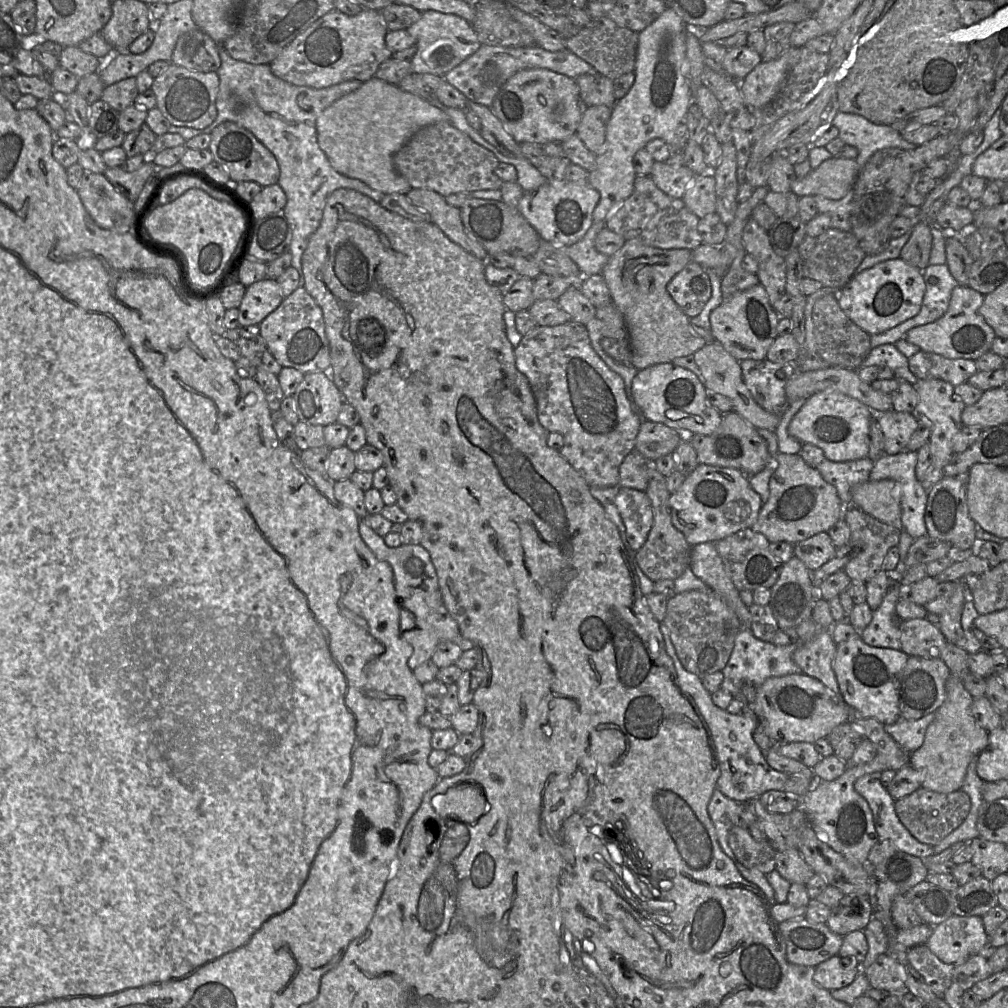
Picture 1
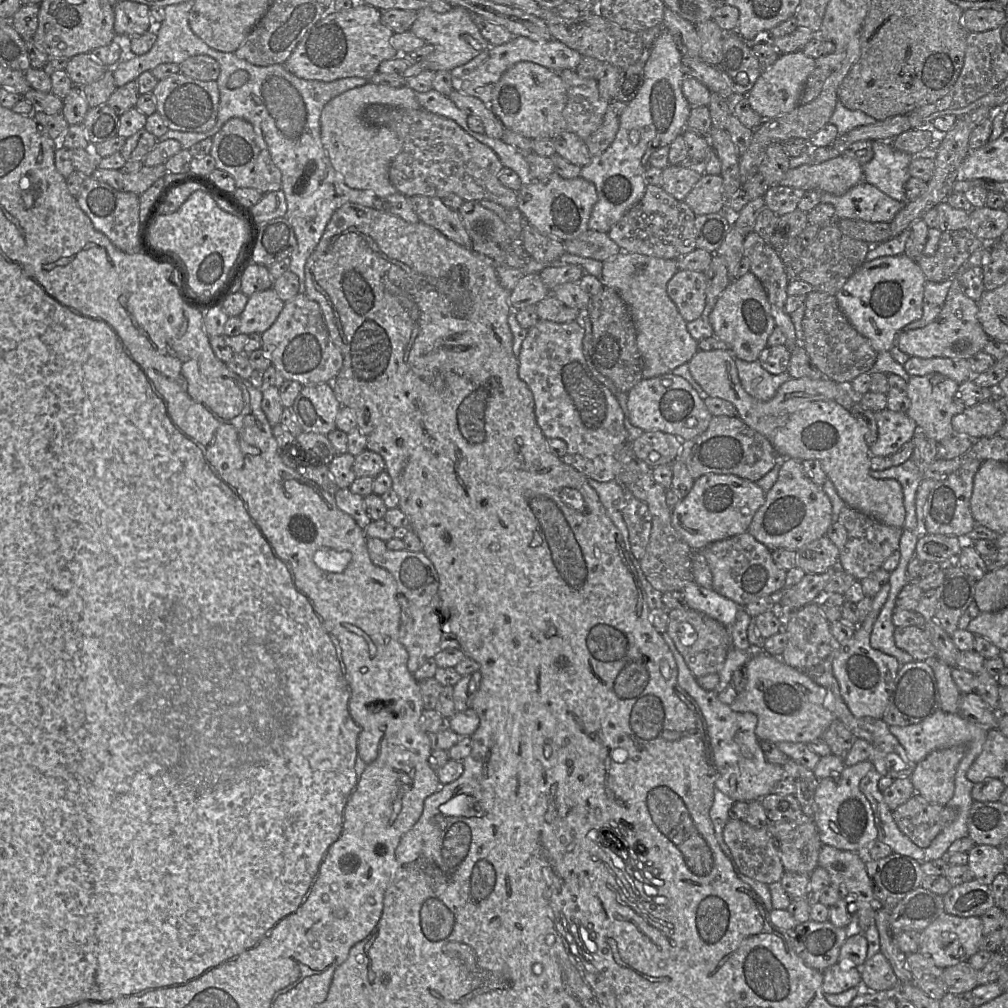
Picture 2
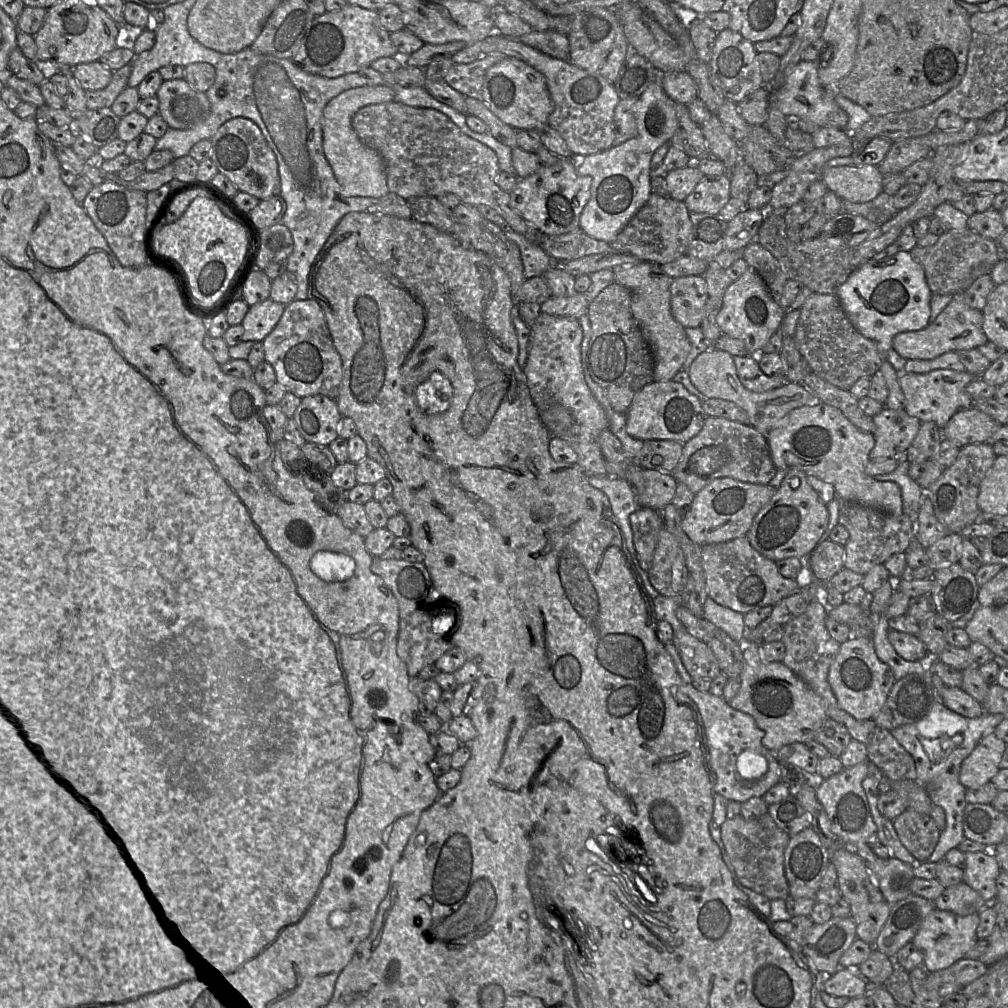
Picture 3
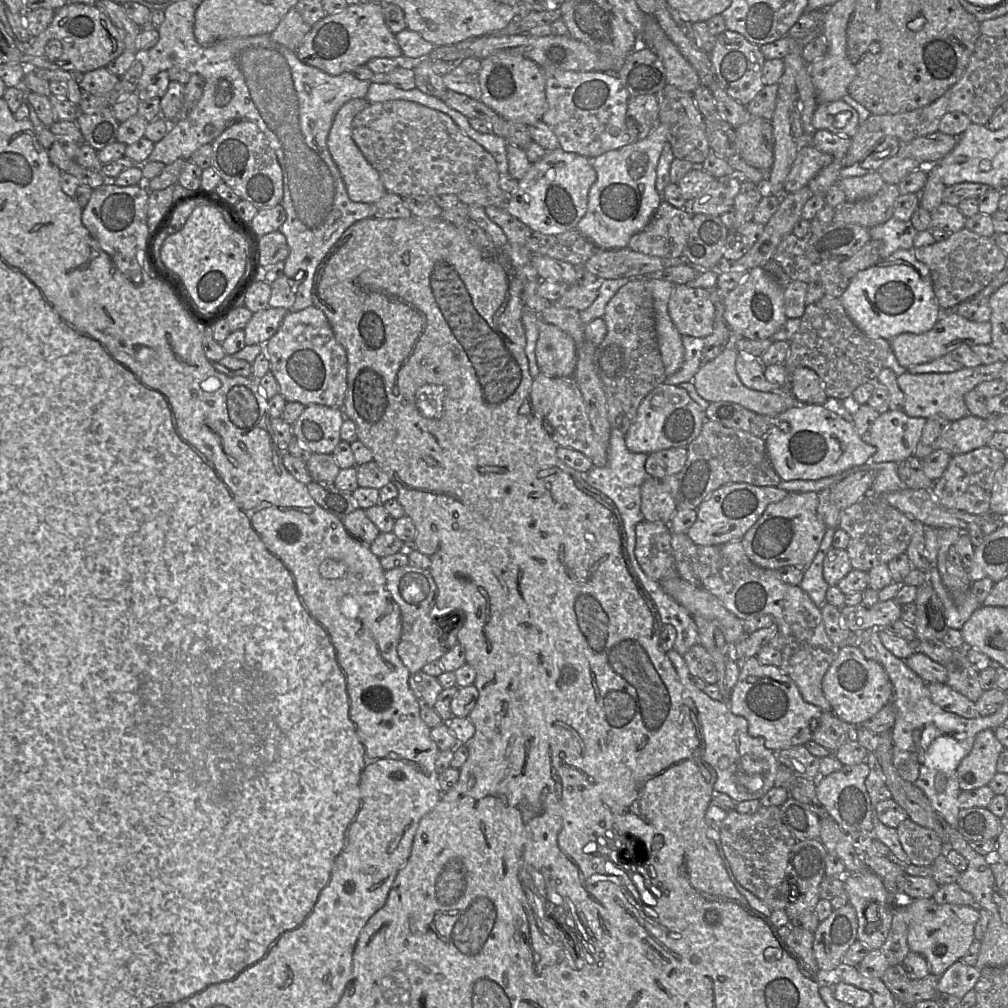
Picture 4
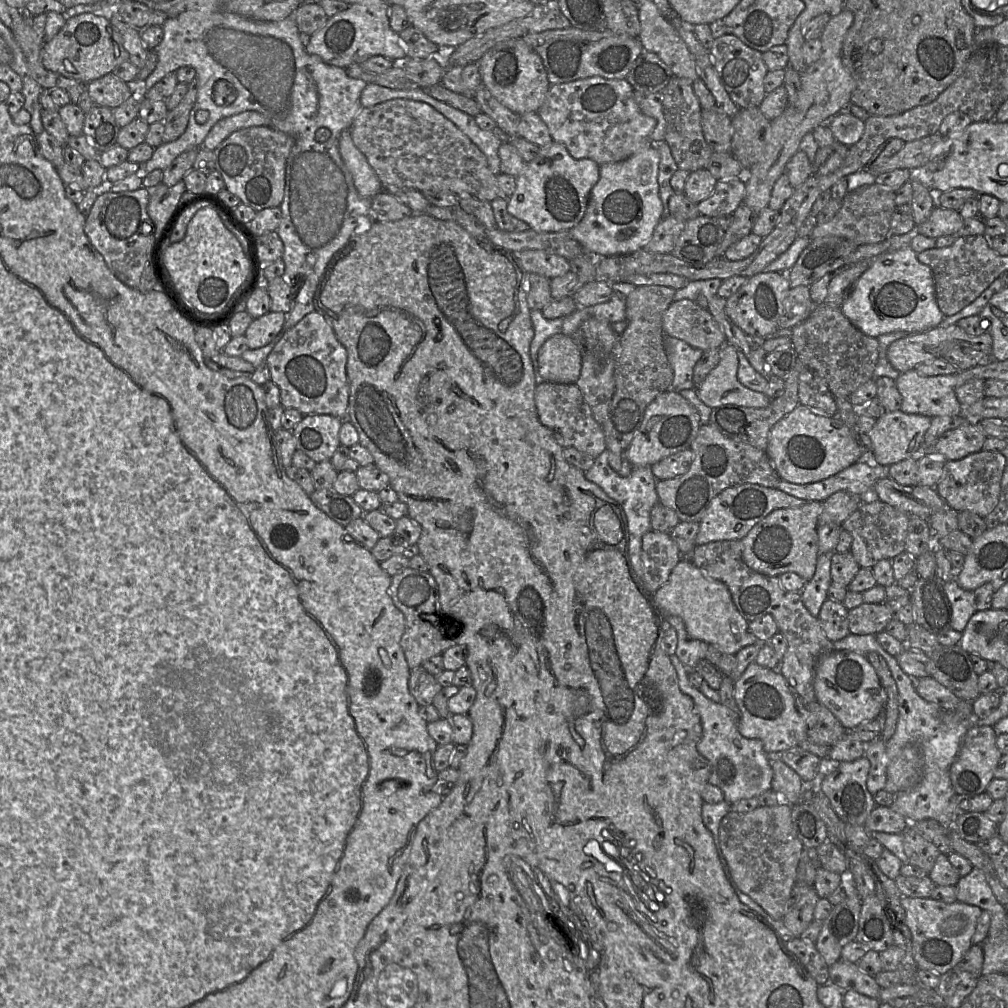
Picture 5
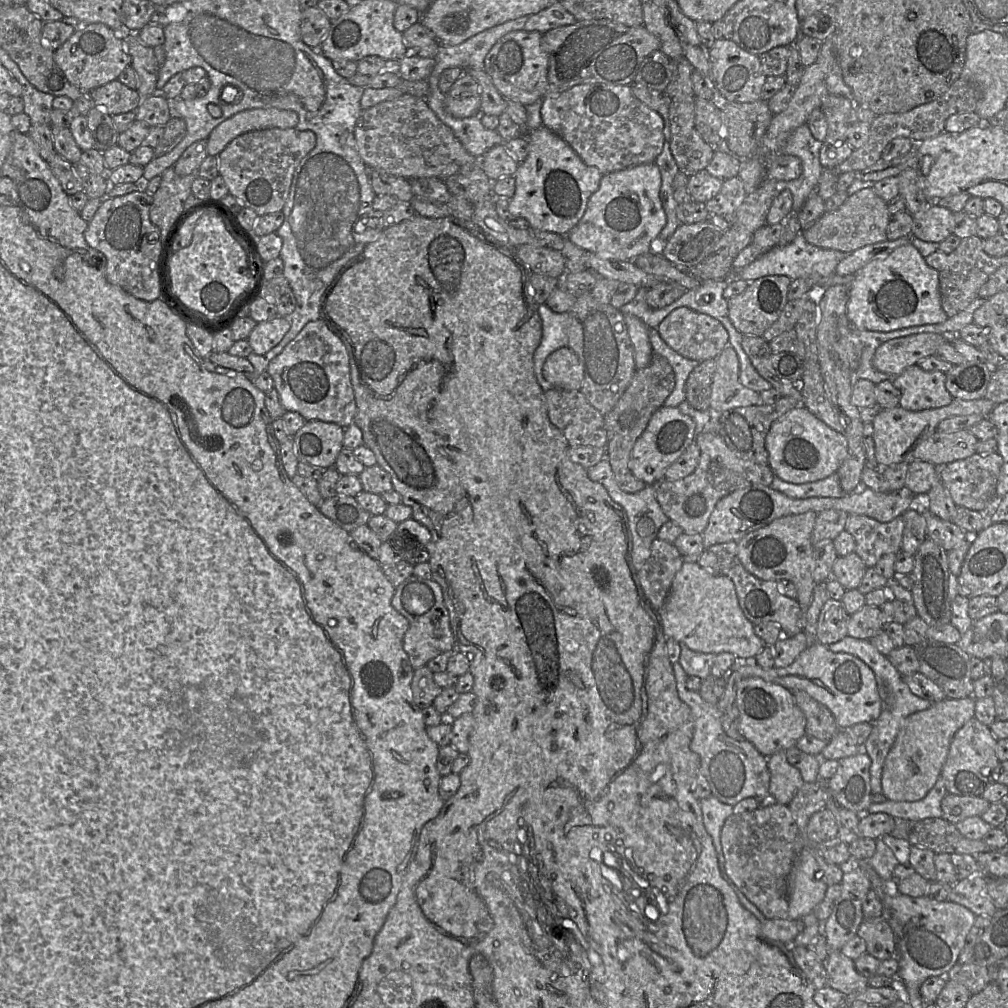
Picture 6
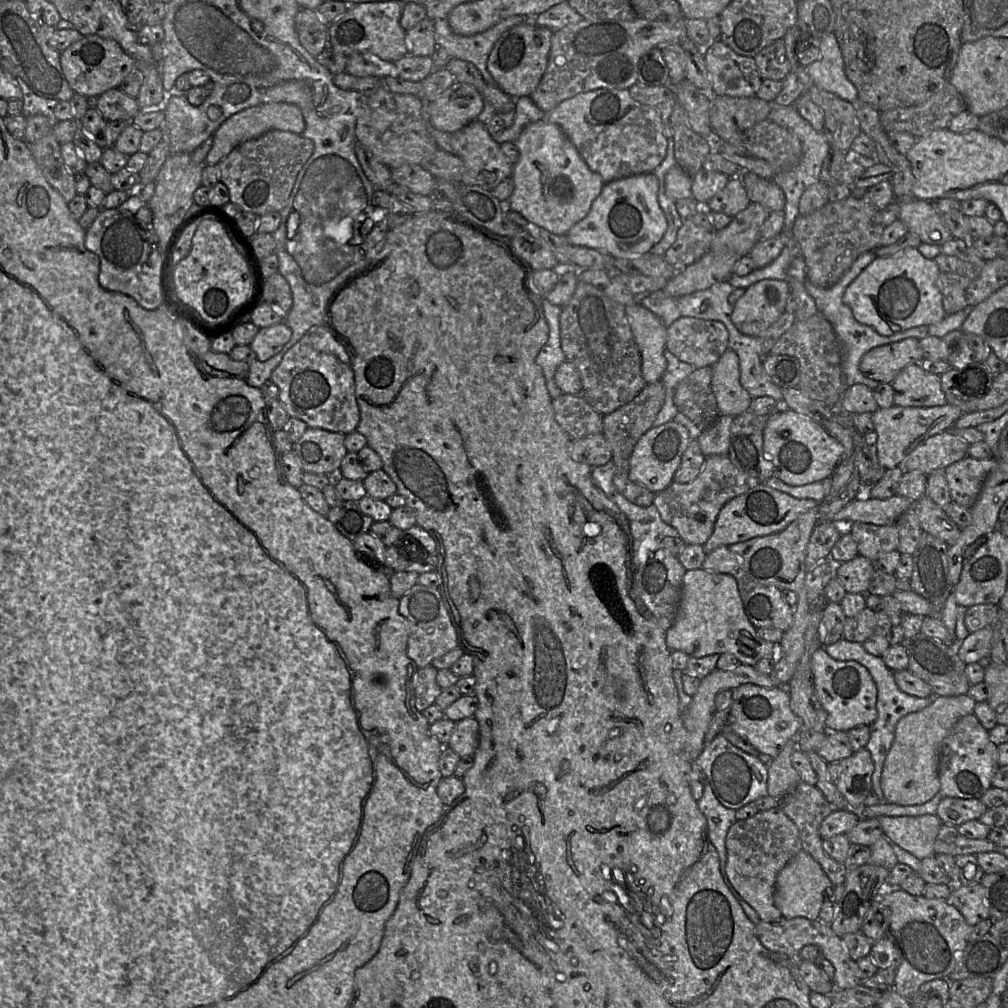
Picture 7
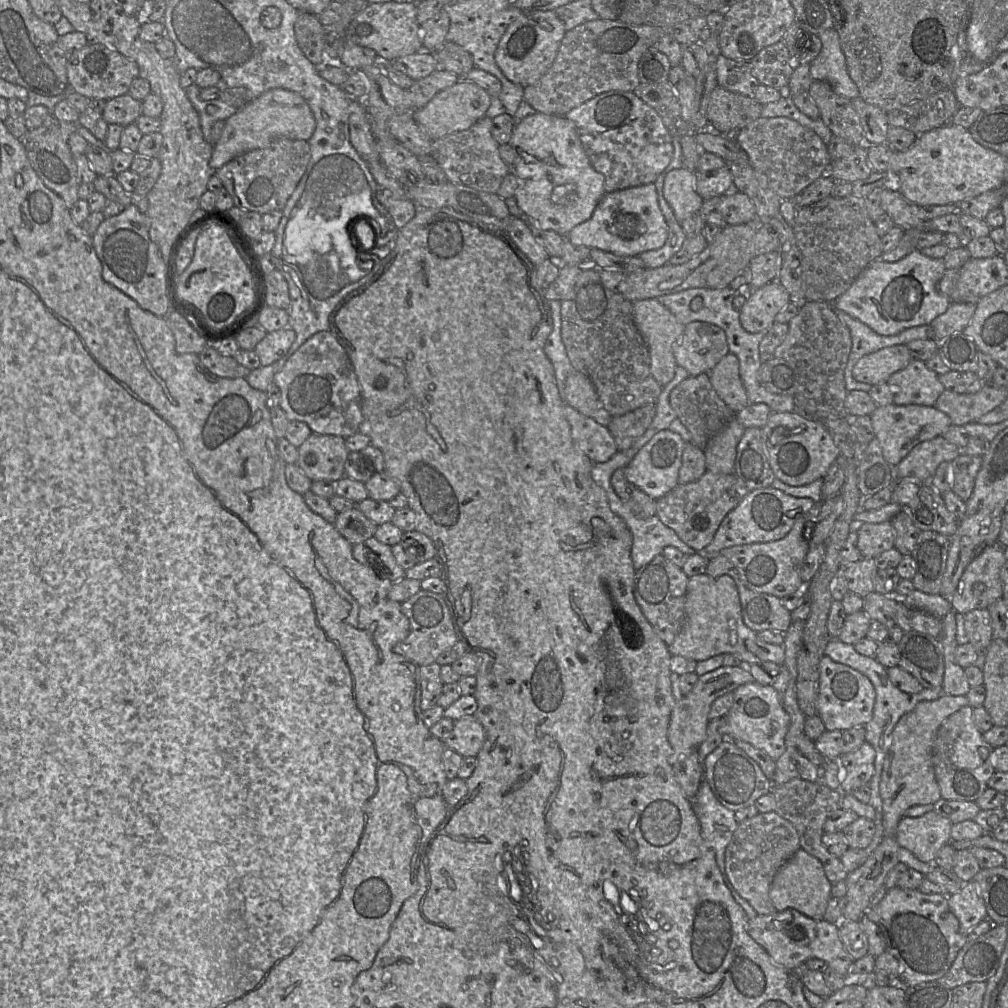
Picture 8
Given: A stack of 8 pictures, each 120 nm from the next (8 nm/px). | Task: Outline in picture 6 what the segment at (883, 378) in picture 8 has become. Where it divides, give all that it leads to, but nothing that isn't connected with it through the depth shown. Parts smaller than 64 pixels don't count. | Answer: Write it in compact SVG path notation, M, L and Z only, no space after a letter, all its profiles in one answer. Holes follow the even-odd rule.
M922 333L886 341L876 349L873 367L879 372L896 377L924 358L934 356L940 345L952 342L954 337L957 336Z

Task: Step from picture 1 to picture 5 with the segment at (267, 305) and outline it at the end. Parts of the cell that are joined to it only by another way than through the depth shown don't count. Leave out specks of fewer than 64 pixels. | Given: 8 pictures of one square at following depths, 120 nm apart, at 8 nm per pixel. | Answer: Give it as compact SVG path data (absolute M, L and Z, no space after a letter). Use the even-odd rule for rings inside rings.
M268 312L252 320L245 337L249 349L261 348L270 343L281 331L286 320L283 312Z

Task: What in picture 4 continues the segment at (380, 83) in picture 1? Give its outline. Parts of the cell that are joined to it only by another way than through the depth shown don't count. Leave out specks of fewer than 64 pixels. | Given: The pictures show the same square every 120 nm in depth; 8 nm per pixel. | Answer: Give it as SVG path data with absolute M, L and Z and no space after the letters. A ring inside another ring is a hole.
M365 98L352 99L345 103L334 117L327 138L327 146L344 181L349 199L354 202L374 204L383 197L386 189L378 171L366 160L352 136L353 119L367 106L369 102Z

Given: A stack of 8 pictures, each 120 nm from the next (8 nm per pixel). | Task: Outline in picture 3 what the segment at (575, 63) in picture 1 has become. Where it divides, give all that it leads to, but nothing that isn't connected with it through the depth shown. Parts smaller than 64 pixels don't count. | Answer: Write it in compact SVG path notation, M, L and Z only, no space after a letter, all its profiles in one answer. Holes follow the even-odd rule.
M535 31L521 36L520 41L550 57L569 61L568 37L555 31ZM502 52L483 55L469 64L454 64L446 73L444 81L465 97L482 100L482 85L486 71L506 58Z

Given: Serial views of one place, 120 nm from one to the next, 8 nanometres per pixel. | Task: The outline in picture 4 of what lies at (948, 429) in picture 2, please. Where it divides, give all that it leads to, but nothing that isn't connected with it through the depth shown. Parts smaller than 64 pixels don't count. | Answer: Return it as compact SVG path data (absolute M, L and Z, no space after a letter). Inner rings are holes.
M998 361L971 368L962 367L960 370L950 373L911 374L906 371L897 377L897 383L904 393L903 411L909 417L928 419L939 416L951 422L959 420L969 414L964 401L965 394L982 382L999 379L1003 367L1004 361Z

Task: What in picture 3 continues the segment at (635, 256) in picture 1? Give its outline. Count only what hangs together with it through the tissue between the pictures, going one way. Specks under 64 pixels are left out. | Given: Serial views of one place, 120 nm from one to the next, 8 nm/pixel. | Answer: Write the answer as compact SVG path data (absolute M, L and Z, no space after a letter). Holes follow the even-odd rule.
M641 261L636 265L620 265L612 269L615 283L627 288L631 293L631 310L641 332L650 347L654 359L654 380L672 380L690 352L691 344L685 328L672 316L670 310L670 285L674 278L665 275L660 265Z

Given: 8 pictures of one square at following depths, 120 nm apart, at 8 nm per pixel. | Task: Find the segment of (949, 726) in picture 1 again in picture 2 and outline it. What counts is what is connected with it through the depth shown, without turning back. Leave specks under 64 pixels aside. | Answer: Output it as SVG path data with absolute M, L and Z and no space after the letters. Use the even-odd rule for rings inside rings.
M937 657L924 660L934 671L938 684L940 709L947 713L958 713L959 700L962 693L956 686L951 670L952 667L940 661ZM965 746L937 750L918 762L910 777L916 793L928 802L947 804L954 795L956 770L966 753Z

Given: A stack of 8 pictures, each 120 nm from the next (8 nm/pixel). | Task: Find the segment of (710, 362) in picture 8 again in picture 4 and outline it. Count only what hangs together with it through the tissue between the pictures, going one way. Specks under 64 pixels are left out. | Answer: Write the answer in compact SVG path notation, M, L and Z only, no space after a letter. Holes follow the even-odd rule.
M676 285L668 302L668 313L682 336L704 339L713 331L714 291Z

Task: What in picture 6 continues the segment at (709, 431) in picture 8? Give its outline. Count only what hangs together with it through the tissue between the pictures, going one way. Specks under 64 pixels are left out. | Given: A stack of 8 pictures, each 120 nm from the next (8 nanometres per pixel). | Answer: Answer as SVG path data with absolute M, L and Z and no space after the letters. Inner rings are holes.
M715 359L699 362L686 380L685 401L696 410L710 410L711 384L715 368Z

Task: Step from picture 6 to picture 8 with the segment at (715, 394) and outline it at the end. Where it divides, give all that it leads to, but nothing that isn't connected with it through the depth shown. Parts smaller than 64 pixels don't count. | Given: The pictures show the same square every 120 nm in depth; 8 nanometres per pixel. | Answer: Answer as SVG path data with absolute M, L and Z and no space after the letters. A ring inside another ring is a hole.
M733 353L724 356L708 374L713 388L733 412L749 405L740 377L739 360Z

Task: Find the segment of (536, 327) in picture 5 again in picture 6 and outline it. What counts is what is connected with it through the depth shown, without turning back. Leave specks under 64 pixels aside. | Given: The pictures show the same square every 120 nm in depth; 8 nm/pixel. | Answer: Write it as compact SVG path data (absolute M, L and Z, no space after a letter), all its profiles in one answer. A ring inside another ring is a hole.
M537 305L542 324L541 341L533 355L534 373L540 388L545 392L552 386L543 378L542 367L546 358L555 350L567 346L568 313L556 313L547 305Z

